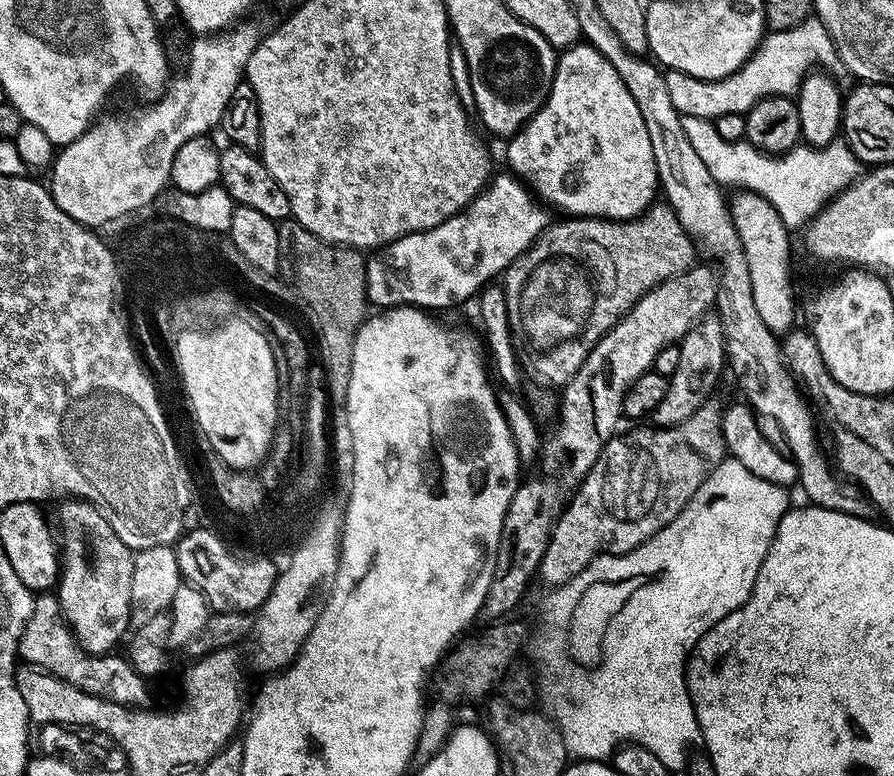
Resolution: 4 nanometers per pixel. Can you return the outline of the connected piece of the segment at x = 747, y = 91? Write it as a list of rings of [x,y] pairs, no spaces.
[[[817,18],[803,20],[785,32],[768,32],[752,57],[737,72],[721,80],[699,80],[690,74],[671,70],[665,71],[664,77],[666,90],[670,90],[670,102],[674,102],[681,116],[694,115],[715,122],[722,114],[747,114],[759,100],[767,96],[795,97],[806,73],[813,66],[820,70],[841,67],[835,44],[826,26]]]

